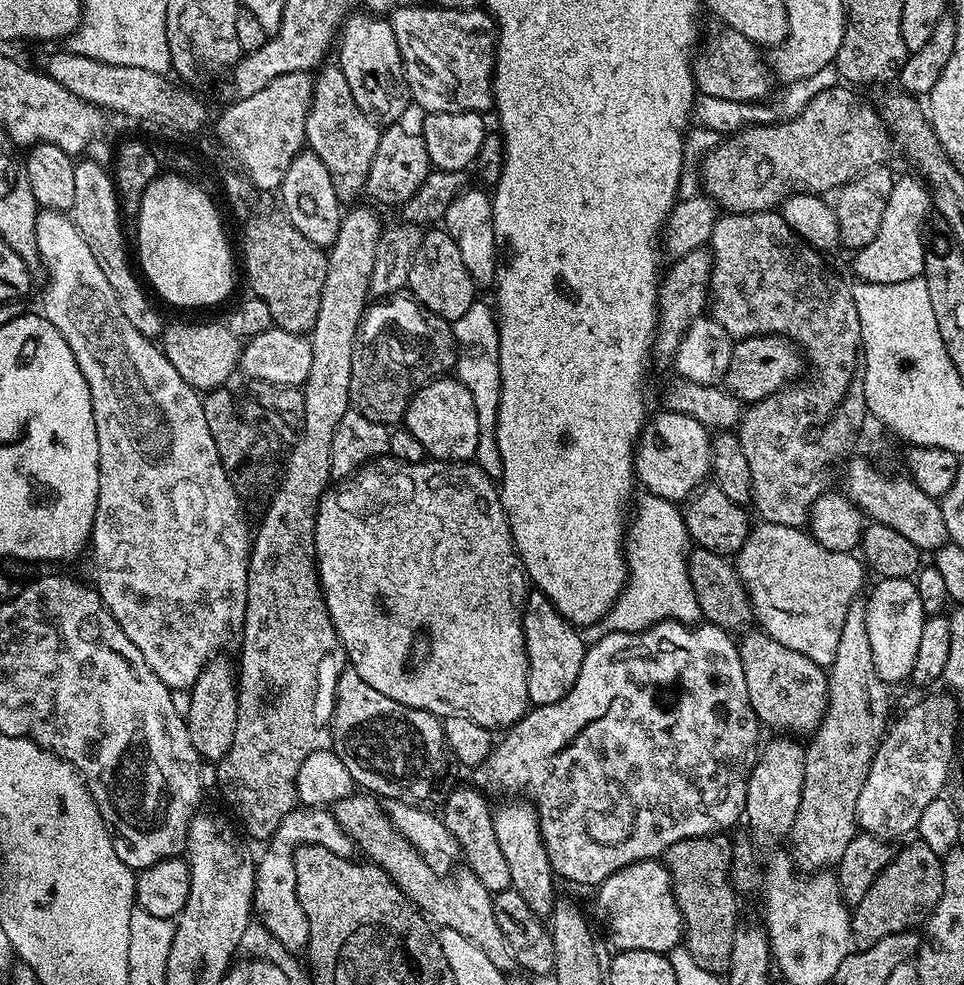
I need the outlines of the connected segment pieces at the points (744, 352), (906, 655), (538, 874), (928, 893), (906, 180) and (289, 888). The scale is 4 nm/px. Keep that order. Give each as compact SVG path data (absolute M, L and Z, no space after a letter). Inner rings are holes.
M745 336L733 343L730 366L722 384L739 401L751 406L757 400L775 392L782 392L797 383L805 372L806 361L803 352L785 336Z
M883 578L875 581L877 584L872 588L872 594L866 598L866 634L870 638L870 650L874 654L874 670L878 674L878 678L882 678L885 684L895 686L899 680L907 681L912 674L912 667L914 666L914 658L918 655L918 641L922 638L922 626L926 619L924 614L924 607L922 606L922 598L918 598L918 590L915 583L911 579L906 580L886 580Z
M512 800L508 803L510 804L498 808L493 813L493 820L498 846L509 863L512 888L521 894L536 916L551 917L556 901L556 875L552 871L549 852L545 848L544 836L541 834L539 811L534 804L526 800Z
M913 842L913 844L906 845L901 852L899 849L893 855L890 863L876 875L876 881L870 886L870 890L866 890L862 902L858 902L851 909L853 945L857 949L869 948L874 946L874 942L878 942L883 936L919 929L938 906L938 898L942 898L943 869L941 857L936 856L934 850L930 850L930 846Z
M897 175L893 179L890 202L886 204L886 214L882 214L882 226L878 228L874 242L855 253L856 272L860 275L857 277L865 284L906 282L924 274L924 219L928 211L933 211L934 205L927 183L912 176Z
M297 806L290 814L286 814L286 818L282 818L278 830L272 835L272 839L267 841L265 848L268 849L262 854L259 853L256 860L256 890L253 894L255 915L259 923L263 924L266 930L270 930L273 938L293 954L299 953L299 948L301 951L308 946L308 923L298 902L292 857L297 848L304 844L322 846L339 856L351 857L352 850L354 851L353 840L344 832L342 826L338 826L327 807Z

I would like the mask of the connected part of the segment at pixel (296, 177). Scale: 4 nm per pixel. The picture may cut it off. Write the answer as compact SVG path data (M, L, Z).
M302 150L290 162L290 170L286 170L286 178L282 178L278 189L280 200L284 203L283 215L298 230L298 234L310 238L322 249L332 247L334 238L338 238L338 230L342 219L342 201L334 194L334 182L330 182L330 174L326 166L322 166L322 158L318 158L311 150Z

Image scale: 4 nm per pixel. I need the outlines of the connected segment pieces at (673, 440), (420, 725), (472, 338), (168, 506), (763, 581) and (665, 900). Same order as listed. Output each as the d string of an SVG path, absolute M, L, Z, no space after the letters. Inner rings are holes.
M667 410L661 413L647 425L642 443L635 449L634 476L639 483L640 480L644 483L643 491L647 495L684 502L709 479L712 471L710 432L702 422L684 413Z
M351 666L345 667L338 678L336 687L336 709L332 715L332 748L346 762L350 770L353 785L360 784L365 793L375 794L387 800L401 800L404 803L419 805L432 792L432 783L436 780L436 771L440 768L440 755L445 755L444 725L441 717L433 712L402 706L394 698L386 698L374 686L362 682Z
M476 300L450 327L458 349L454 372L457 379L470 390L478 413L479 440L474 460L488 477L499 480L505 472L496 434L498 408L501 404L500 335L491 305Z
M49 208L37 211L36 229L38 230L38 254L40 263L46 269L48 267L48 281L44 284L44 308L42 315L55 326L66 338L66 346L74 350L74 362L78 362L78 370L82 370L82 378L86 378L86 386L90 386L90 402L94 410L94 430L98 434L98 506L94 510L92 519L92 534L90 537L90 553L92 552L92 564L96 567L96 581L94 587L96 593L102 598L102 602L110 610L110 614L122 626L122 634L138 646L142 658L146 658L146 666L162 678L162 682L170 689L191 689L196 683L198 674L217 655L216 652L232 636L232 631L243 629L244 615L246 614L246 594L248 593L248 558L252 555L253 533L248 532L248 520L240 509L242 498L234 490L230 478L226 478L226 470L218 458L218 446L214 446L214 438L210 435L210 426L206 426L206 414L204 413L204 401L201 393L170 366L170 362L164 357L163 351L156 348L151 339L138 330L122 314L122 306L118 302L118 294L114 294L114 286L102 274L102 266L94 262L94 254L90 246L86 246L86 238L76 228L71 215L55 212Z
M763 522L757 525L749 531L742 550L734 557L736 573L752 603L755 623L774 638L774 642L798 650L798 654L804 654L810 662L832 665L834 654L838 654L838 638L842 638L842 622L846 622L848 608L861 595L860 587L864 584L866 568L861 557L850 552L826 550L826 546L817 542L804 528Z
M659 859L639 860L606 878L598 885L596 900L600 903L600 912L608 923L608 932L620 950L650 950L651 952L669 953L672 948L681 947L684 939L684 919L678 910L674 898L672 879L667 868Z

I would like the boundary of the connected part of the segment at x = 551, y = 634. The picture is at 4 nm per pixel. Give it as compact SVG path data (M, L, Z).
M535 590L529 591L524 597L524 645L526 646L526 654L528 655L528 698L533 705L553 704L558 702L572 687L574 682L578 682L578 670L582 670L582 658L586 651L586 640L579 636L577 625L571 624L566 618L562 618L562 614L556 612L556 607L550 602L550 598L546 598L546 594Z

